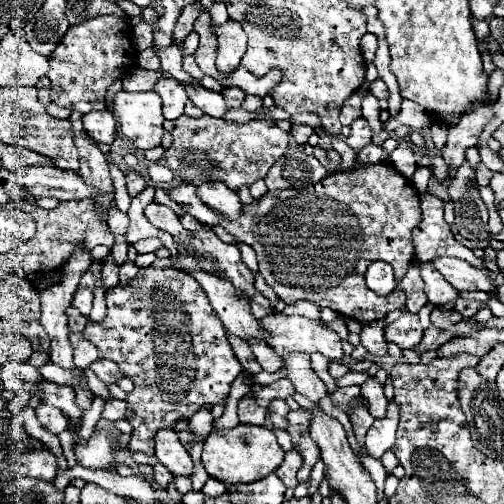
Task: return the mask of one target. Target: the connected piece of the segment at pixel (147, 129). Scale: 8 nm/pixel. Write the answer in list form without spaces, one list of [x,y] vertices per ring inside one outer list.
[[[118,92],[112,98],[112,112],[118,114],[120,132],[136,148],[148,150],[160,146],[164,134],[162,100],[158,92]]]

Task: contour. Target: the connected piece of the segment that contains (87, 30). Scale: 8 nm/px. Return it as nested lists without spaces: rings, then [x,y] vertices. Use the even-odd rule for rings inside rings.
[[[96,16],[90,18],[86,22],[80,24],[72,24],[68,28],[68,32],[64,34],[64,38],[60,40],[60,44],[54,48],[54,52],[48,56],[50,62],[50,70],[48,70],[48,78],[50,78],[50,100],[58,106],[76,110],[80,114],[88,114],[92,110],[104,110],[106,108],[106,90],[114,80],[120,80],[122,76],[126,76],[128,72],[134,70],[136,66],[136,48],[130,36],[130,26],[128,20],[122,18],[114,18],[114,16]]]

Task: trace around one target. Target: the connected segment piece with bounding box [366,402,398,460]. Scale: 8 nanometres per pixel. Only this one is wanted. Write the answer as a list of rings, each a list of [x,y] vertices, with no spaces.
[[[392,402],[392,404],[388,406],[386,418],[374,420],[374,426],[372,426],[370,432],[366,434],[366,450],[368,450],[374,458],[380,460],[382,454],[392,448],[394,438],[396,438],[396,426],[398,426],[398,406]]]

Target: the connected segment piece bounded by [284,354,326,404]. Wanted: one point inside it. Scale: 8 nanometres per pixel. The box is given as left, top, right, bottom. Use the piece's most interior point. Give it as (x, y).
(300, 372)

